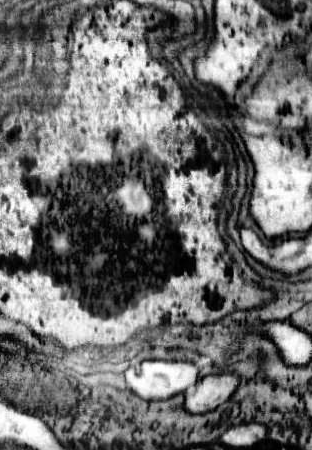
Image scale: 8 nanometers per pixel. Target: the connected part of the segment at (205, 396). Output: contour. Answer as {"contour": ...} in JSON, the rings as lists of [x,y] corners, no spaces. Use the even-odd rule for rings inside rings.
{"contour":[[[208,375],[200,379],[192,391],[186,393],[182,407],[188,413],[214,411],[234,393],[236,385],[238,385],[236,375]]]}

